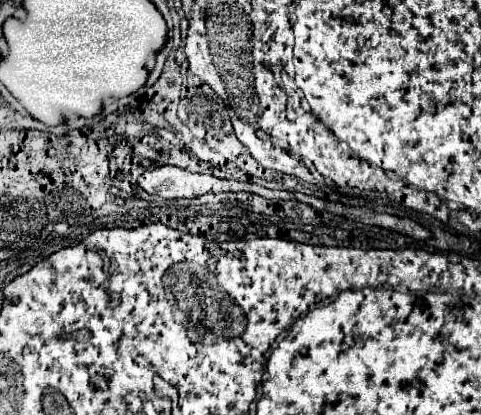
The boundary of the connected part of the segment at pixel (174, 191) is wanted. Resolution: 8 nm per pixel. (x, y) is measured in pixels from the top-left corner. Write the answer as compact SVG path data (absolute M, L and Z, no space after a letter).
M161 165L147 169L139 177L139 187L149 195L159 195L163 199L193 199L205 193L223 193L227 179L217 179L213 175L191 173L173 165Z

